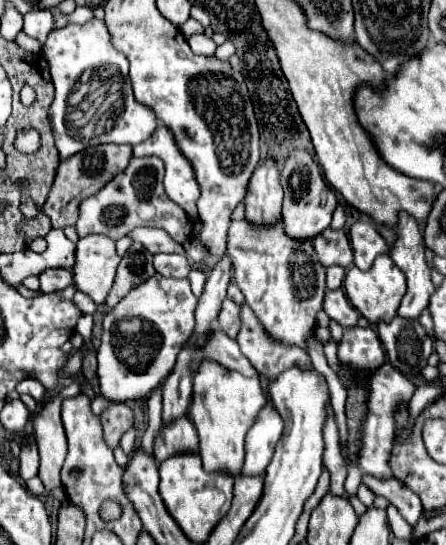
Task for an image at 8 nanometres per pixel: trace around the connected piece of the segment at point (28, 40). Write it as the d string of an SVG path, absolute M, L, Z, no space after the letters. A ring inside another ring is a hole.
M20 31L20 33L18 33L18 37L16 37L16 43L18 43L22 49L30 51L30 53L38 53L38 51L40 51L40 45L38 45L38 41L36 41L36 39L32 39L32 37L28 37L24 31Z

